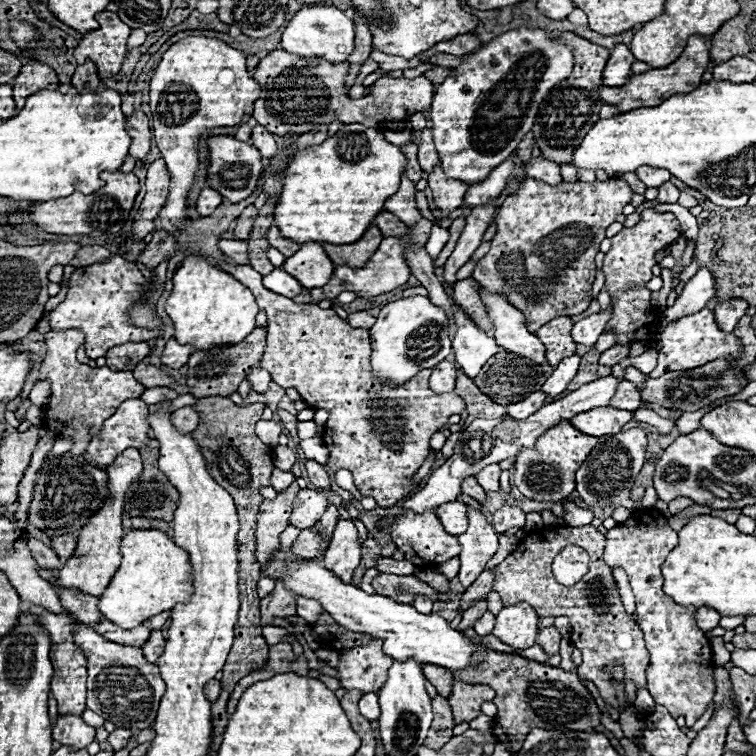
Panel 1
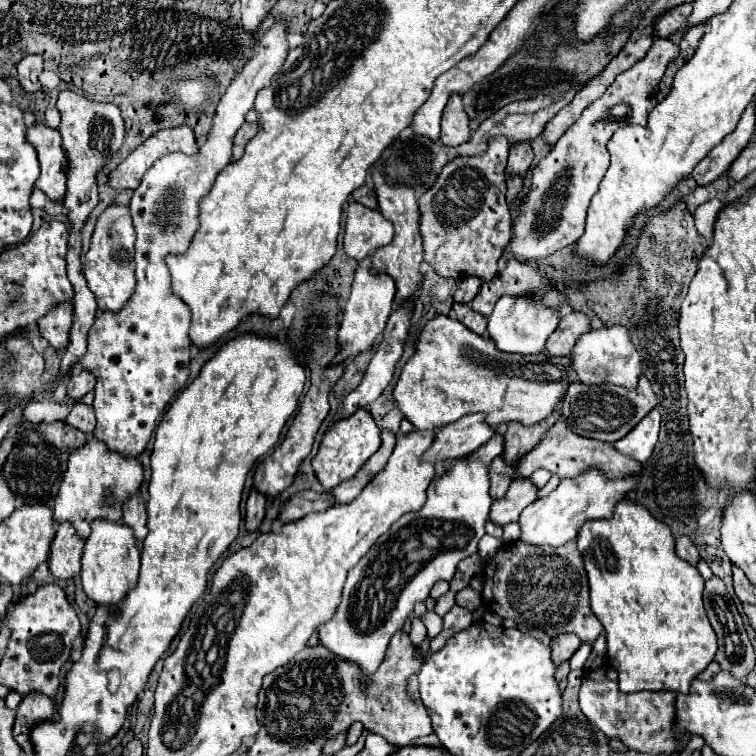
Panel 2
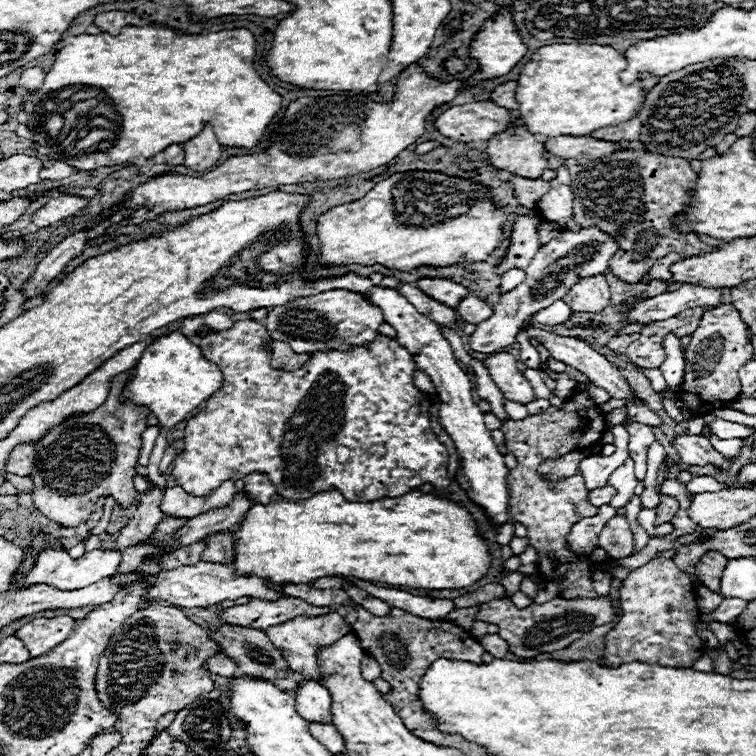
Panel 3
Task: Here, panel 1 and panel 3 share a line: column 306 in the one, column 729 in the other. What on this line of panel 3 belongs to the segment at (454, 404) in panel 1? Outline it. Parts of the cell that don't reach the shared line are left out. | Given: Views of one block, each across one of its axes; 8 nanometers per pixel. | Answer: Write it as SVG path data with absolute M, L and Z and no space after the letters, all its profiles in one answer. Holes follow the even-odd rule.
M722 304L706 310L700 326L692 334L692 340L684 356L686 356L686 366L684 366L684 378L678 390L678 398L684 404L688 404L688 408L696 416L714 412L734 402L742 390L738 370L752 358L752 346L746 340L746 324L740 312L732 304Z

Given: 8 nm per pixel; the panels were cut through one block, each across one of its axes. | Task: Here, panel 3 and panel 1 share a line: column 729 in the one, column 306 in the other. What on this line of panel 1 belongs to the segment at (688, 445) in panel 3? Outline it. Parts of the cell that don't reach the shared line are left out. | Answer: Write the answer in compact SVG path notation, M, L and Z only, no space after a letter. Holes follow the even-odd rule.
M306 460L306 470L312 484L316 484L318 488L330 488L330 476L322 464L318 464L316 460Z

